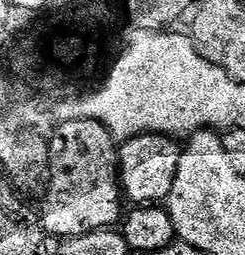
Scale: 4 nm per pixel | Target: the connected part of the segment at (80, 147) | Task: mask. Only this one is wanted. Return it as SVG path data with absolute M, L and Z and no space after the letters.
M76 119L56 129L49 137L51 167L46 178L47 210L41 213L43 228L52 238L66 239L118 226L121 182L115 138L101 122L93 119Z

